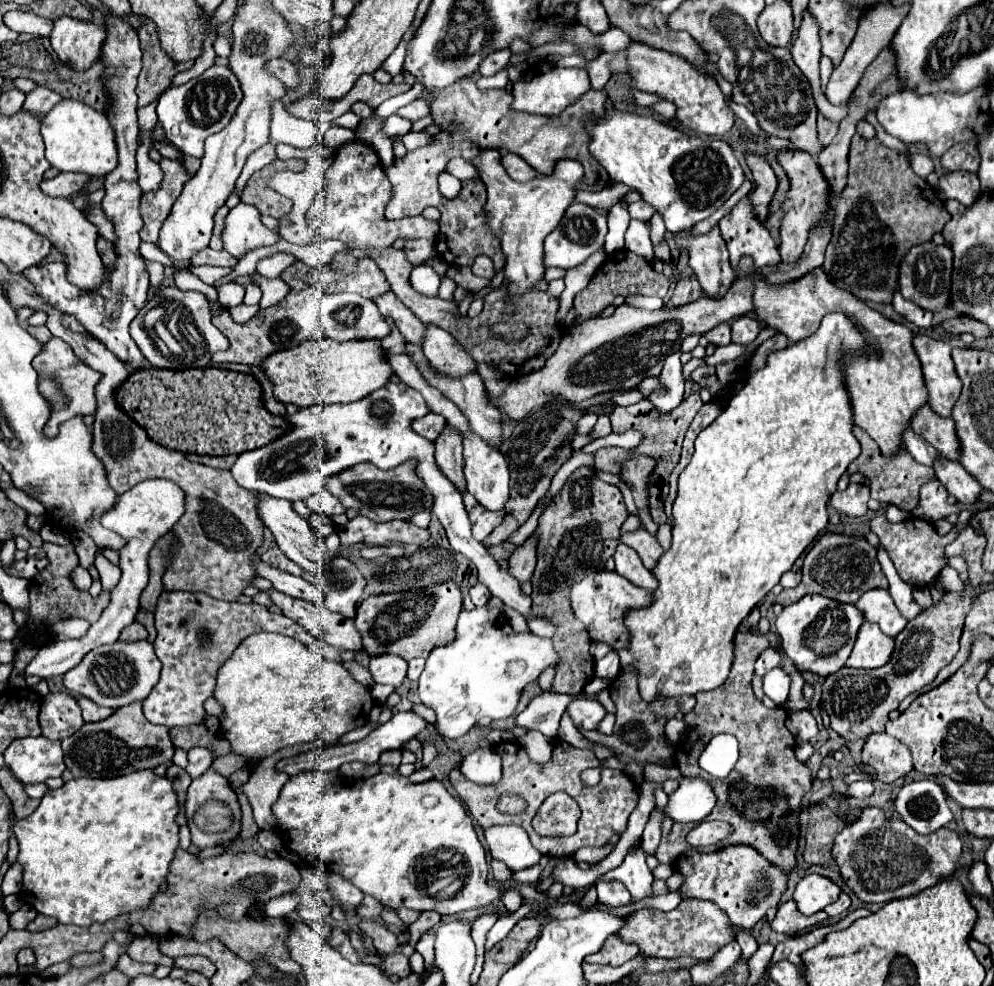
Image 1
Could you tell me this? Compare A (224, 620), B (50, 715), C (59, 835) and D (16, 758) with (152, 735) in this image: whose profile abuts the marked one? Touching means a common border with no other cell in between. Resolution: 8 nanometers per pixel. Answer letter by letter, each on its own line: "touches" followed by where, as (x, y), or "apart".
A: touches (149, 720)
B: touches (72, 733)
C: touches (109, 777)
D: touches (63, 758)

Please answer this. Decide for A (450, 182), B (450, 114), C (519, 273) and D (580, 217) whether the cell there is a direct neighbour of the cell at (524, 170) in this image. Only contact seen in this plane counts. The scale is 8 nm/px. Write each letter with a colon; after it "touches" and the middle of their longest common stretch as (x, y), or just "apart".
A: apart
B: touches (525, 161)
C: touches (511, 177)
D: apart

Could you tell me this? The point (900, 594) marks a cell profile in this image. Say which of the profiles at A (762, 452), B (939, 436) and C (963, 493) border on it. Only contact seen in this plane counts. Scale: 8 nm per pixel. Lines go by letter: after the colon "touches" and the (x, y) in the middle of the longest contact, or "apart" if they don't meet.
A: apart
B: apart
C: apart

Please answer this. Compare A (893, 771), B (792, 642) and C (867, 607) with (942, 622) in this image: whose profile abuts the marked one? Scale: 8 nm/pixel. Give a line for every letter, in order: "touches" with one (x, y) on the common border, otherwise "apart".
A: touches (874, 732)
B: touches (834, 671)
C: touches (903, 628)

